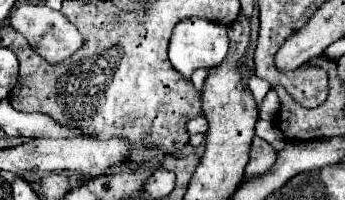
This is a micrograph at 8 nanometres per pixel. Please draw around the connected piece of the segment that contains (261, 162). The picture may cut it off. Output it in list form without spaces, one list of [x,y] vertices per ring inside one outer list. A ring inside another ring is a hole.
[[[255,137],[253,145],[251,145],[249,161],[245,168],[245,178],[253,178],[253,175],[261,175],[265,173],[273,163],[275,163],[277,151],[263,139]]]

